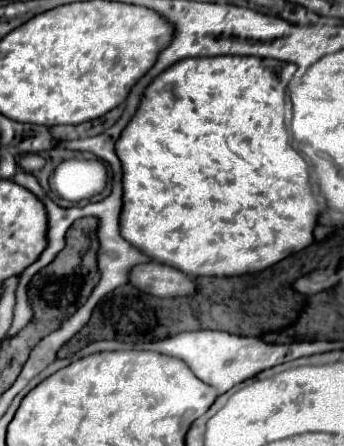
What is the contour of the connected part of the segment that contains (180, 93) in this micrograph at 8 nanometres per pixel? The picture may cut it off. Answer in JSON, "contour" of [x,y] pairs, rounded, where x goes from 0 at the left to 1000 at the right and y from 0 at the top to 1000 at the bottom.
{"contour":[[[570,128],[570,132],[535,132],[506,141],[506,150],[488,150],[471,168],[459,168],[419,204],[413,231],[349,303],[337,321],[337,343],[360,374],[355,419],[360,419],[360,464],[355,464],[355,527],[384,549],[436,572],[453,585],[471,585],[494,599],[523,603],[541,617],[558,621],[686,621],[715,612],[750,612],[767,608],[808,585],[843,576],[849,567],[866,567],[890,558],[913,540],[913,509],[924,504],[930,487],[930,460],[907,437],[901,419],[901,392],[895,392],[895,365],[884,352],[855,339],[826,280],[826,231],[831,231],[831,195],[843,177],[855,173],[860,150],[843,141],[797,137],[797,132],[756,132],[756,128]]]}

